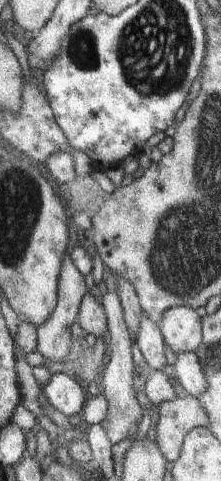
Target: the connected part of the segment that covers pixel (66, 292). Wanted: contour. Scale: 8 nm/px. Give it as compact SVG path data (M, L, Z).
M65 254L63 256L63 264L61 264L61 270L59 270L58 278L58 298L55 310L49 317L49 320L41 326L36 328L37 334L37 352L45 358L45 360L51 360L51 362L57 362L63 360L63 356L69 354L69 340L71 340L71 326L77 321L77 314L81 306L83 297L87 292L92 291L92 287L89 283L89 279L86 279L71 262L70 255Z

